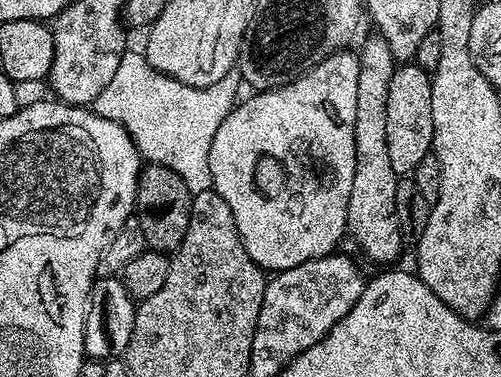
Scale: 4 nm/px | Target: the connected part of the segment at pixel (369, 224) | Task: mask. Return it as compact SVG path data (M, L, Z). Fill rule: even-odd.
M372 33L358 47L360 68L358 69L358 110L354 112L354 186L350 188L348 206L348 230L360 251L368 259L380 265L392 265L406 247L400 236L398 217L394 209L394 193L398 176L390 165L390 153L386 149L386 93L390 93L390 77L394 77L398 60L390 53L386 41Z

